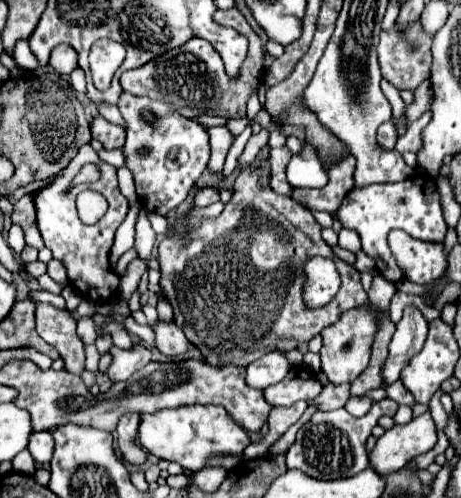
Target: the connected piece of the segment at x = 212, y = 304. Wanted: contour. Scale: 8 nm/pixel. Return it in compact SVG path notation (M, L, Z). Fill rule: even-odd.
M267 161L259 163L259 167L257 167L255 171L249 171L249 169L243 171L243 173L237 177L237 181L235 181L233 199L225 205L225 209L223 209L223 213L221 213L219 217L203 221L203 225L201 225L195 233L191 233L189 237L183 237L183 231L185 231L185 229L183 229L183 223L185 223L185 217L179 217L177 227L175 227L175 233L169 235L169 237L165 237L165 239L159 243L159 265L161 265L161 283L159 283L159 285L163 287L161 293L167 295L169 303L173 305L173 311L175 311L173 321L185 331L185 337L201 351L203 359L205 359L207 363L211 363L211 365L227 365L227 363L233 363L235 359L245 357L247 353L273 349L281 339L295 339L297 343L307 343L307 341L311 341L315 335L319 335L321 329L325 329L325 327L329 327L331 323L335 323L337 317L339 317L343 311L367 303L365 291L363 291L361 281L359 281L359 271L357 271L355 267L347 265L345 261L341 261L341 259L333 253L333 249L321 239L321 227L319 227L319 223L313 219L313 215L311 215L309 209L305 209L301 203L297 203L297 201L293 201L293 199L289 199L289 197L285 197L285 195L273 193L273 191L267 187L267 185L269 185L269 173L271 173L271 171L269 171L269 163L267 163ZM309 255L325 255L325 257L333 259L333 263L335 263L335 267L337 267L337 271L339 271L339 275L341 275L341 281L343 281L343 283L341 283L341 291L339 291L325 307L319 307L319 309L315 309L315 311L313 311L311 307L305 307L305 301L303 301L303 295L301 295L301 289L305 287L305 275L301 275L301 267L305 267L305 259L309 259Z

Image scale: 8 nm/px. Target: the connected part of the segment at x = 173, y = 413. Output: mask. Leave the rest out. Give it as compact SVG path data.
M189 405L161 409L153 415L141 415L139 441L155 457L175 461L191 471L199 471L205 465L205 461L215 453L241 455L243 449L251 443L247 431L233 423L233 419L229 419L229 413L217 405Z

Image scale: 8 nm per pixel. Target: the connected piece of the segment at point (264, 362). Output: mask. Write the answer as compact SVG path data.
M275 349L247 367L247 385L255 389L267 389L269 385L281 381L287 375L287 371L289 361L285 357L285 351Z

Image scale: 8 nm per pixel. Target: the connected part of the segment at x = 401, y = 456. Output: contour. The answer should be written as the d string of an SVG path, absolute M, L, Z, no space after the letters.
M423 413L411 419L407 425L395 425L377 439L377 445L369 453L369 463L379 475L399 471L413 457L427 453L437 441L435 423L431 413Z

